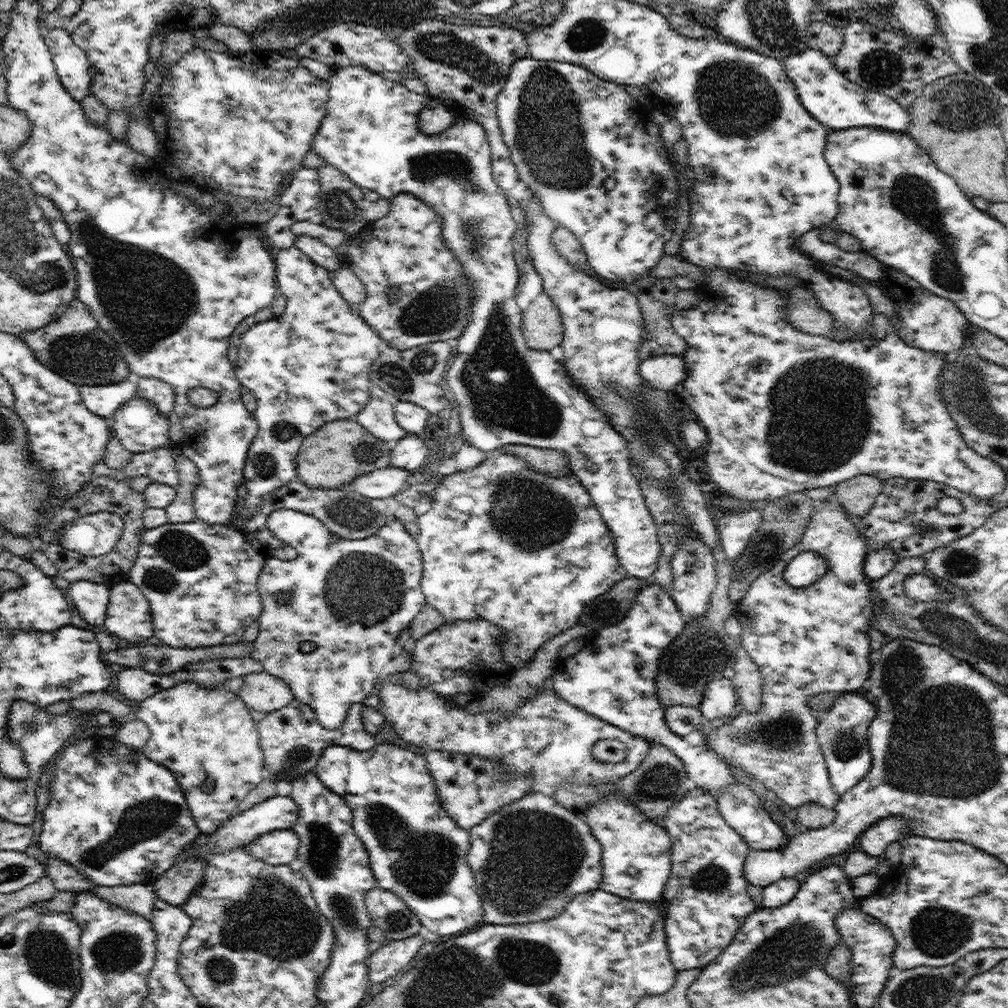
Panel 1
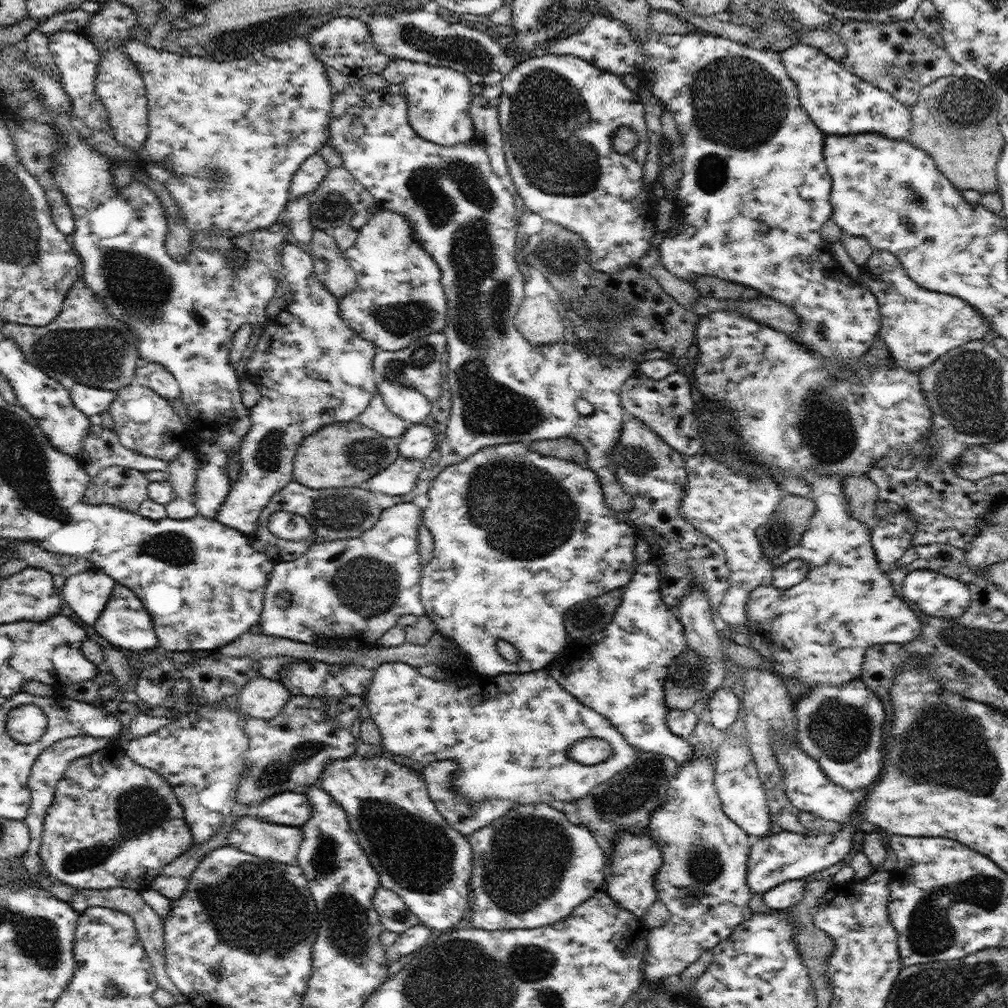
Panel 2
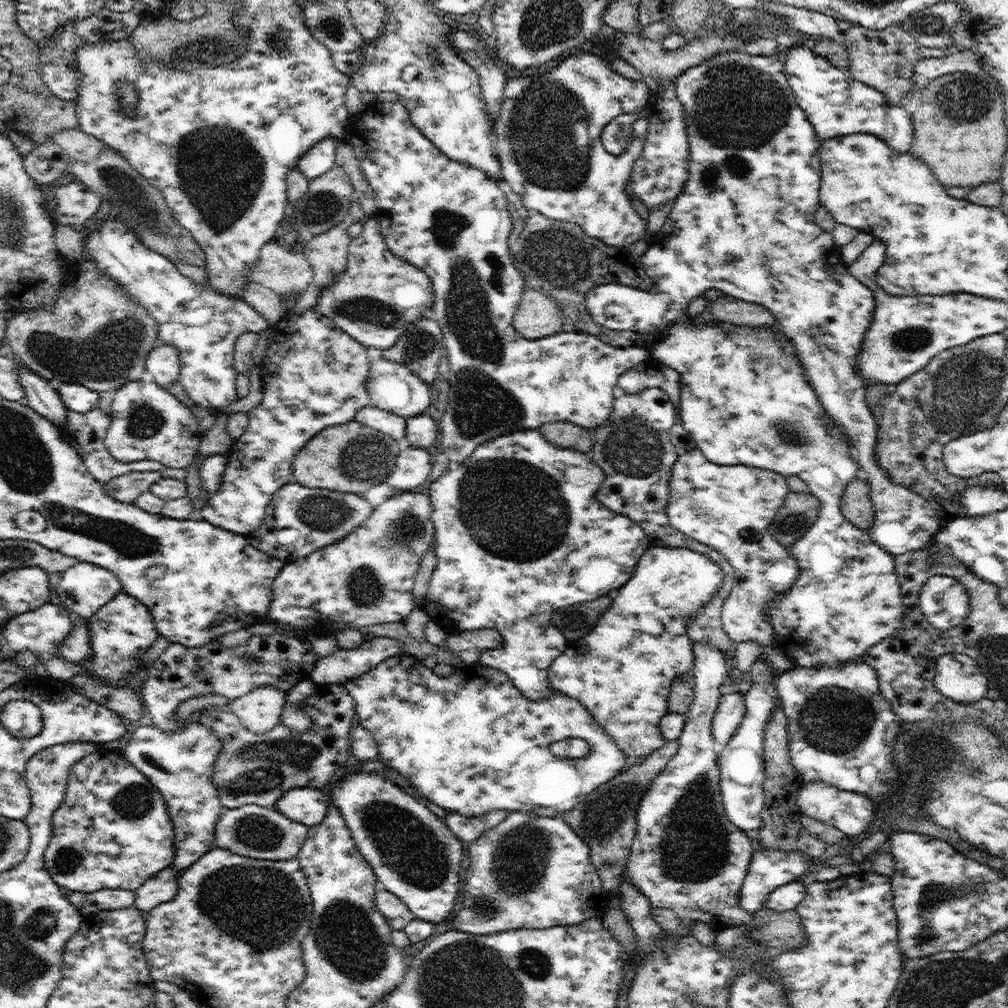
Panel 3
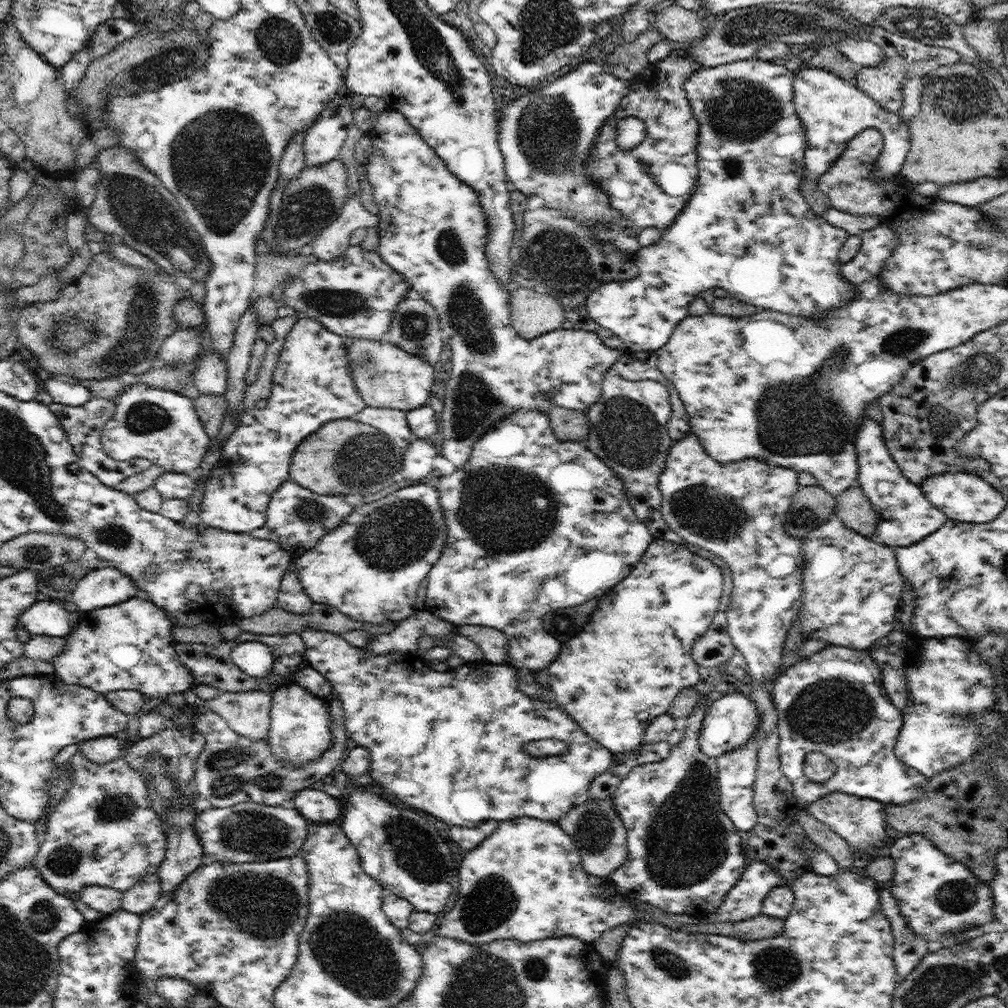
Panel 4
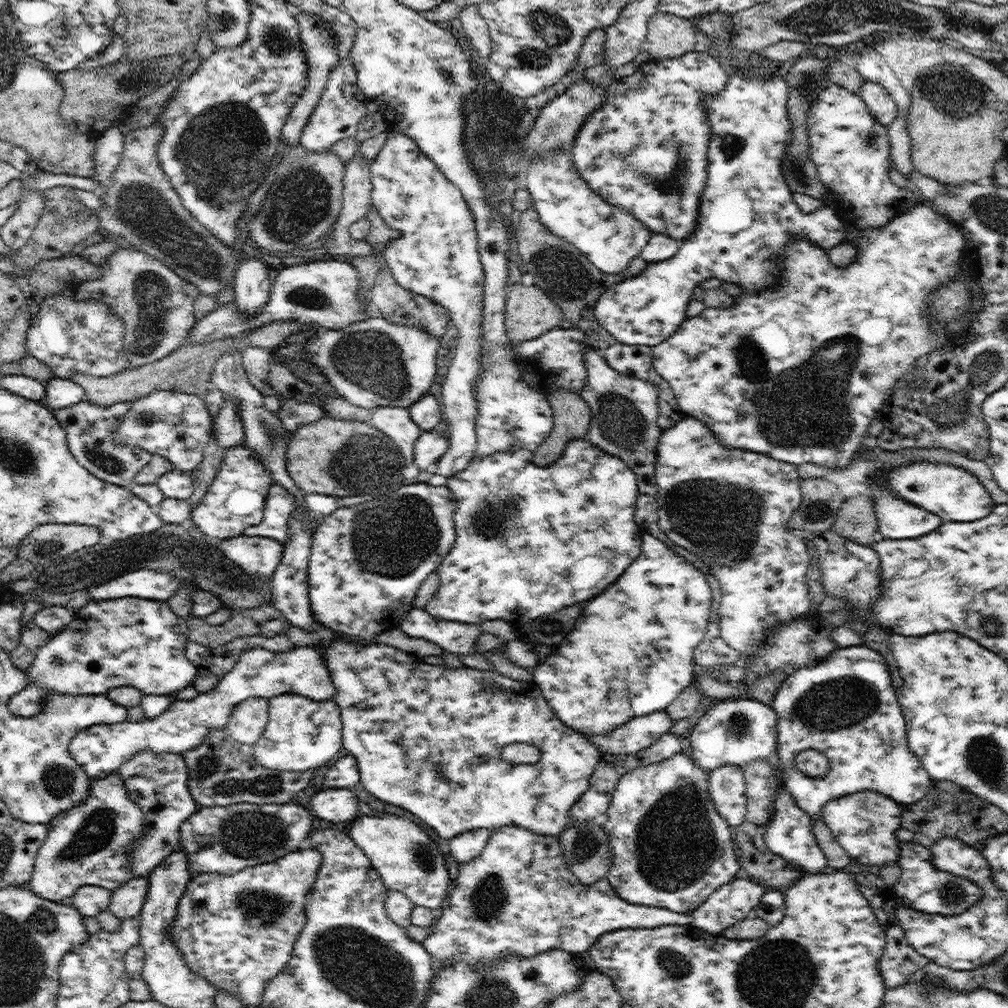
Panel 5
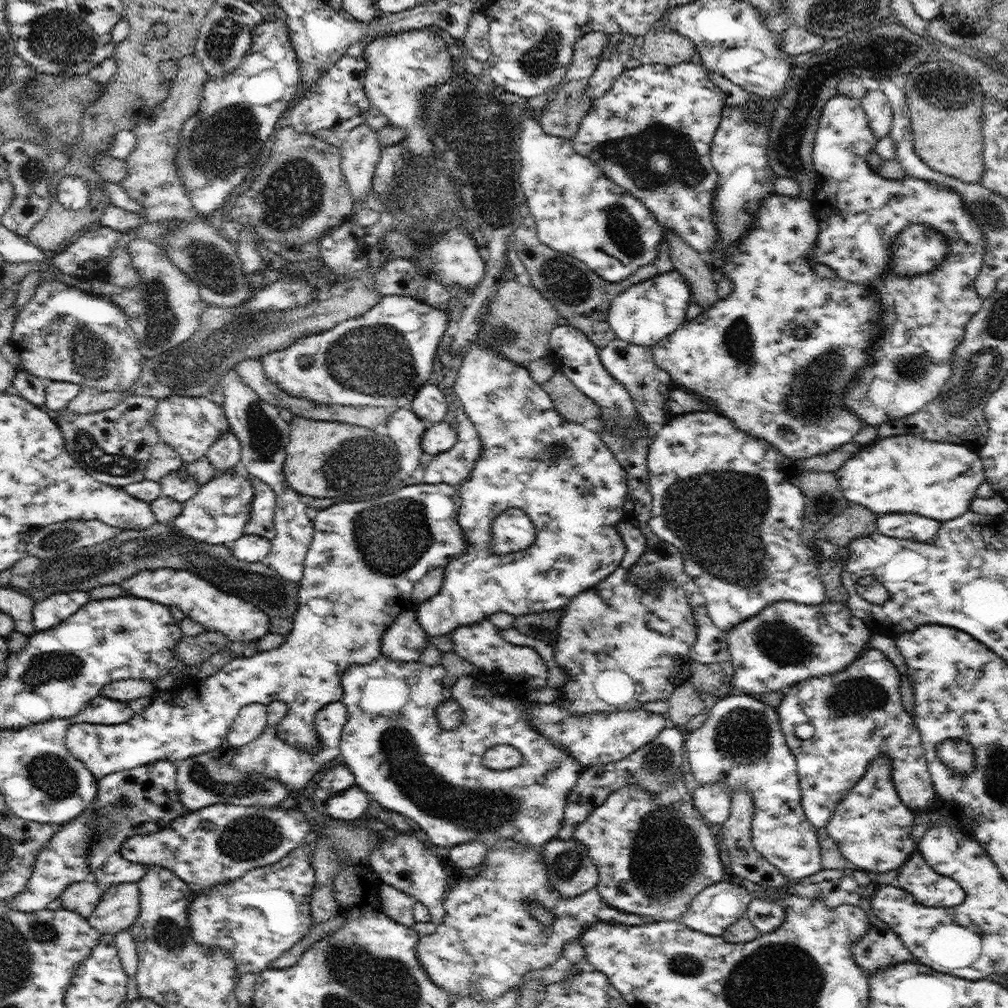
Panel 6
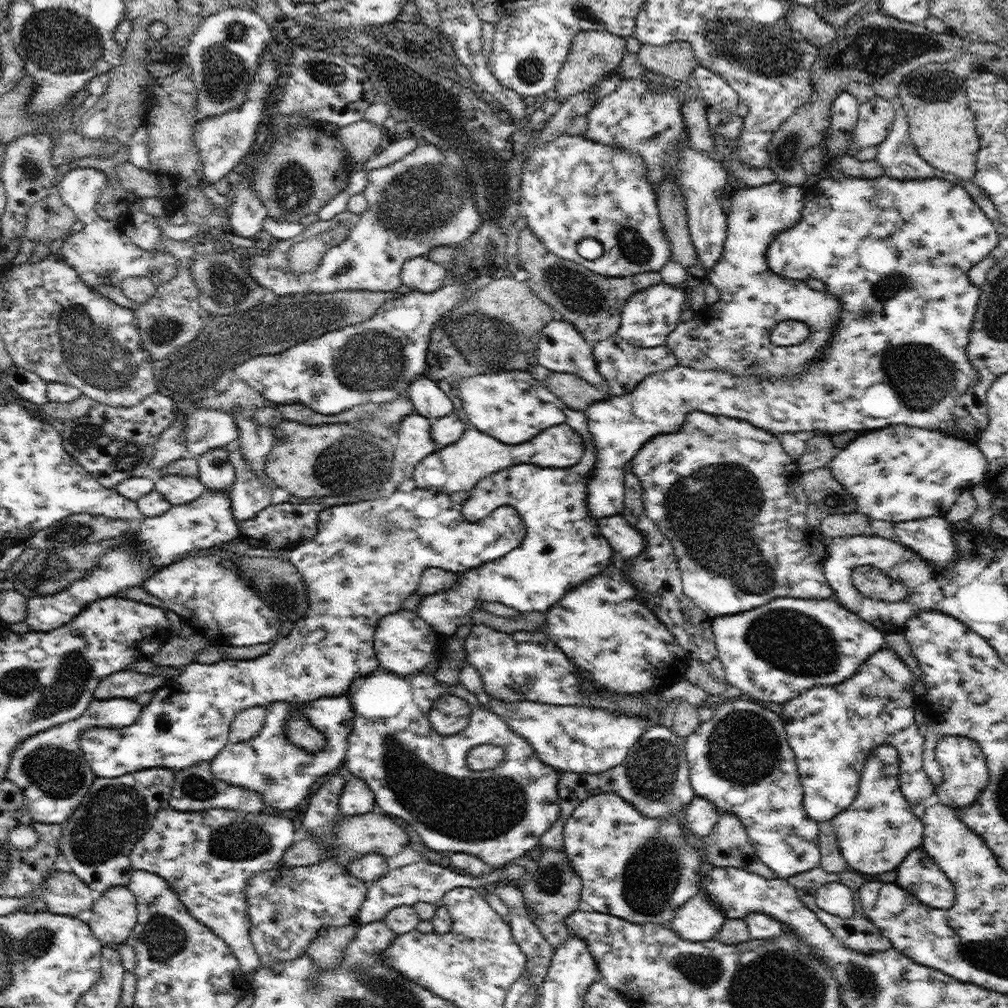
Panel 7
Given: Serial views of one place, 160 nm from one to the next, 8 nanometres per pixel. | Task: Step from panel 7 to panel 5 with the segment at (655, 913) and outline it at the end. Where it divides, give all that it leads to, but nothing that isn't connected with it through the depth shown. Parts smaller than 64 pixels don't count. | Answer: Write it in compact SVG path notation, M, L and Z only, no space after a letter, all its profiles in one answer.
M682 751L665 761L625 772L618 779L618 784L612 793L609 807L605 811L605 814L607 820L604 824L604 829L607 832L612 851L611 855L613 856L613 866L610 867L606 879L609 880L609 883L613 886L617 895L622 900L626 900L627 903L660 907L677 913L690 914L690 912L696 910L703 902L707 902L708 897L717 890L717 888L728 884L728 882L742 874L741 864L738 862L738 855L735 851L736 843L733 836L734 832L732 828L728 826L728 822L719 815L709 793L709 774L692 759L688 758L686 754L682 753Z

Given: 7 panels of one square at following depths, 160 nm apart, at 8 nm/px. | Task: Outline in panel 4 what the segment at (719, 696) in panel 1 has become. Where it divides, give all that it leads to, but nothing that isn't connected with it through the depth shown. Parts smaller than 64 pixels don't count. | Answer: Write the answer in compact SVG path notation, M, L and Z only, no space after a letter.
M734 691L723 694L707 708L699 738L700 748L710 758L717 759L725 752L746 744L755 735L760 721L760 713L749 696Z

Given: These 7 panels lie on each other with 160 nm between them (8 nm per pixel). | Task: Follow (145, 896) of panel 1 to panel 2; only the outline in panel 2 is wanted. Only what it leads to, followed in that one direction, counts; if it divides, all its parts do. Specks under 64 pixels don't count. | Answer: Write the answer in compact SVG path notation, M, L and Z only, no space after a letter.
M124 887L75 889L70 906L79 913L86 910L86 908L103 906L104 908L119 910L120 912L131 916L136 930L138 931L138 938L140 938L143 949L146 951L146 956L150 959L150 964L154 969L154 974L159 987L172 994L177 1004L188 1003L188 999L175 987L175 984L170 980L166 970L165 940L163 937L164 923L162 917L157 912L154 912L149 904L146 904L141 893L137 890Z

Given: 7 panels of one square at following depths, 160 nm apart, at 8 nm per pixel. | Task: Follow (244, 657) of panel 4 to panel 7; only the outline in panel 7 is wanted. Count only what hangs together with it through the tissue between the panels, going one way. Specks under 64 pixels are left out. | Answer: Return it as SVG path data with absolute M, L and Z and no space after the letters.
M414 489L411 492L403 492L396 490L391 496L377 497L376 499L360 501L358 503L343 503L341 505L334 505L329 508L324 508L319 512L319 519L317 524L317 533L312 540L307 540L306 543L298 545L298 548L287 550L284 558L290 562L302 575L304 583L306 583L306 594L309 602L308 612L303 618L293 622L294 626L290 632L272 644L272 648L266 654L253 659L222 659L214 664L200 664L199 662L191 662L184 666L182 674L176 678L168 678L156 690L156 694L151 701L143 706L141 715L134 724L130 726L123 726L122 728L106 728L96 727L87 728L81 732L79 736L79 747L84 754L84 761L87 762L93 773L97 777L102 778L116 778L126 773L136 772L142 769L154 767L166 767L176 771L181 768L188 768L190 765L211 761L224 747L229 743L229 732L231 724L233 723L236 715L245 708L250 707L265 707L266 705L280 702L289 702L292 704L291 715L285 724L286 738L296 746L307 750L308 752L320 752L327 743L326 737L316 728L313 727L308 720L308 717L303 713L305 704L317 698L324 698L326 696L340 696L347 693L350 684L354 682L355 678L371 675L376 672L379 667L379 660L377 659L374 650L375 633L377 632L377 625L379 621L387 615L394 614L402 609L403 602L417 592L420 580L424 571L428 568L442 568L450 572L462 574L462 572L474 570L481 566L495 564L498 559L502 559L505 555L510 557L512 551L518 550L519 546L523 543L527 535L526 525L522 516L518 511L510 505L501 505L496 510L493 510L486 518L476 522L468 522L462 516L461 508L464 501L469 497L469 492L432 492L426 489Z

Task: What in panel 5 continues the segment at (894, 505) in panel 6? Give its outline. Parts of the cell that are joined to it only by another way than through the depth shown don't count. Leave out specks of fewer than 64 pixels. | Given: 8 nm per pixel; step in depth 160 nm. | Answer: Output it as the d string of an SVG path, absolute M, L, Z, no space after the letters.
M917 460L895 468L886 468L883 472L876 469L872 474L874 477L867 477L870 487L882 485L904 500L934 513L944 522L974 522L988 516L996 505L976 475L947 462Z

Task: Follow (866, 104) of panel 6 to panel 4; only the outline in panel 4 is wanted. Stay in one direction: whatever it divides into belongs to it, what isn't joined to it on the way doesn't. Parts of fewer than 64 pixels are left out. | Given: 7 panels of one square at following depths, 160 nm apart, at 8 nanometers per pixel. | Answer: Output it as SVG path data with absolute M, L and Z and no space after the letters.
M878 25L870 29L870 40L884 51L885 57L874 68L862 68L860 72L856 73L854 80L857 82L858 89L862 90L866 96L870 96L870 99L874 100L876 104L880 104L880 107L888 112L898 113L902 109L903 88L900 87L900 82L906 78L905 73L912 68L912 64L916 60L933 58L940 65L952 65L962 61L962 58L955 50L946 47L928 46L916 39L904 38L894 34Z

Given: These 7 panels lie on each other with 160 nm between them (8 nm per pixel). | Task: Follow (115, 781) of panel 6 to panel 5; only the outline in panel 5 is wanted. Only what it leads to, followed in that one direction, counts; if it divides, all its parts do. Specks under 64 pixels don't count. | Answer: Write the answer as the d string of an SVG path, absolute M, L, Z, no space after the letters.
M146 749L137 752L118 767L122 780L129 790L130 798L144 813L144 831L125 852L131 858L131 867L136 877L146 877L174 851L181 850L182 823L198 808L188 788L188 767L183 753L154 752Z

